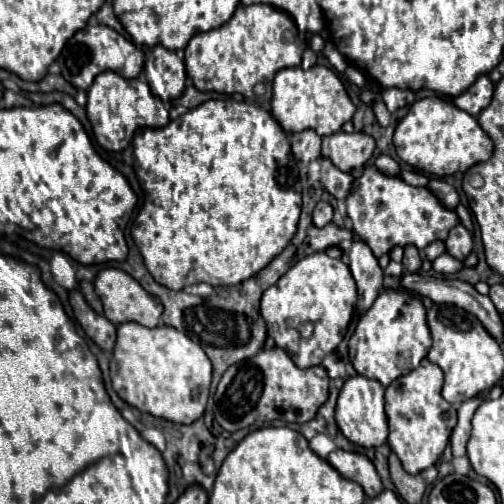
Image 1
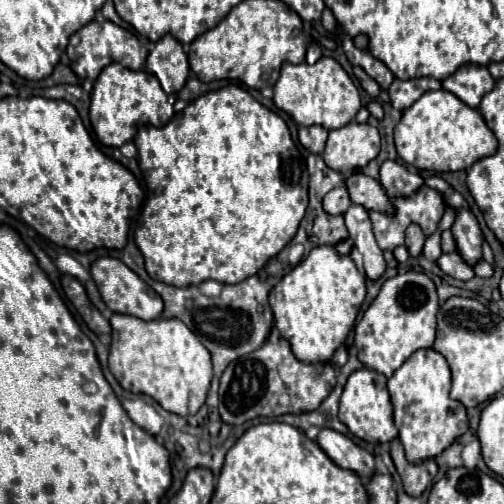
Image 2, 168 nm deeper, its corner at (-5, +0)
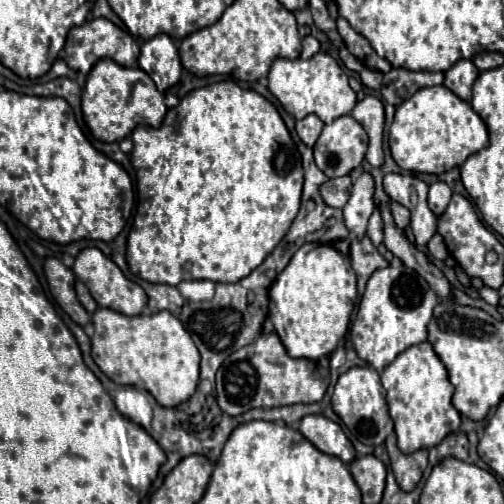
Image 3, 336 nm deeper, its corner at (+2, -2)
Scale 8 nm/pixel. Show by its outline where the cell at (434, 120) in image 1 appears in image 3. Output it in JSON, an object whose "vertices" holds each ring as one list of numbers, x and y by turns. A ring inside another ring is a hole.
{"vertices":[[431,86,417,90,409,100,401,102,395,120,389,128,389,148,393,160,411,172,443,174,461,166,467,156,489,146,489,132,485,122,473,106,455,96,445,86]]}

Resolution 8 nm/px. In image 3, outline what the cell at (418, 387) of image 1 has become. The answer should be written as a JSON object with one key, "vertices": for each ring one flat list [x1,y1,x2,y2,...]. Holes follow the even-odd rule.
{"vertices":[[421,342,401,352,389,366,383,368,381,384,387,390,389,414,395,422,395,434,401,452,411,454,423,448,431,448,439,444,449,432,459,428,461,414,451,404,455,388,449,382,443,362,429,342]]}

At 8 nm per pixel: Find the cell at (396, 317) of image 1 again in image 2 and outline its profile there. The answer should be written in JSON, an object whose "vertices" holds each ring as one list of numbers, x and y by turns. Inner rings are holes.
{"vertices":[[406,272,386,280,380,294,356,326,354,344,358,348,360,362,390,378,416,350,432,348,436,336,436,312,436,286,426,274]]}

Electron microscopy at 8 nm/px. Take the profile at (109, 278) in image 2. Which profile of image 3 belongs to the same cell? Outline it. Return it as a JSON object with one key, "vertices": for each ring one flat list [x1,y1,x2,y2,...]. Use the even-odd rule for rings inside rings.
{"vertices":[[85,248,85,250,81,250,77,254,77,258,75,258,73,272,89,288,91,296,95,298,95,302,99,306,103,306,103,308,111,308,111,310,121,312,125,316,137,316,147,306,147,294,143,292,143,288,139,284,127,280,123,276,123,272,119,270,119,266,111,258,107,258,99,248]]}

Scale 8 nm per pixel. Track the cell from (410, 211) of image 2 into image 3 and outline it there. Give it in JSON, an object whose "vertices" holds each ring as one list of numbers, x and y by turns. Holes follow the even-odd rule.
{"vertices":[[373,212,369,218,369,226,367,226,367,236,371,238,371,242,375,246,379,246,383,242,383,220,379,212]]}

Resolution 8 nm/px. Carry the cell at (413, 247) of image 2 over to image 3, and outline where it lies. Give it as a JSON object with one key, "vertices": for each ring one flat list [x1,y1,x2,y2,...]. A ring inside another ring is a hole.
{"vertices":[[391,202,389,208,391,208,391,214,393,214,395,224,403,230,403,228,409,224,409,210,407,210,405,206,401,206,399,202]]}

